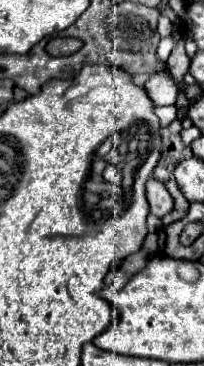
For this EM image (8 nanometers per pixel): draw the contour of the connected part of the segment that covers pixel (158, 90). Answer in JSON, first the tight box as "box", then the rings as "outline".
{"box":[145,68,179,106],"outline":[[[165,68],[157,74],[153,74],[153,78],[145,84],[145,90],[157,106],[167,106],[167,104],[175,104],[179,88],[177,88],[175,78],[171,76],[169,68]]]}

